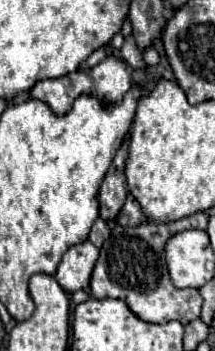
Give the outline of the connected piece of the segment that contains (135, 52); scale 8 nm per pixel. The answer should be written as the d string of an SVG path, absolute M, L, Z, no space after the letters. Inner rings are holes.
M126 36L126 42L124 42L124 46L120 48L120 52L122 52L122 58L124 58L132 68L142 68L142 66L144 66L142 54L140 54L140 50L136 48L136 42L134 42L132 36Z

